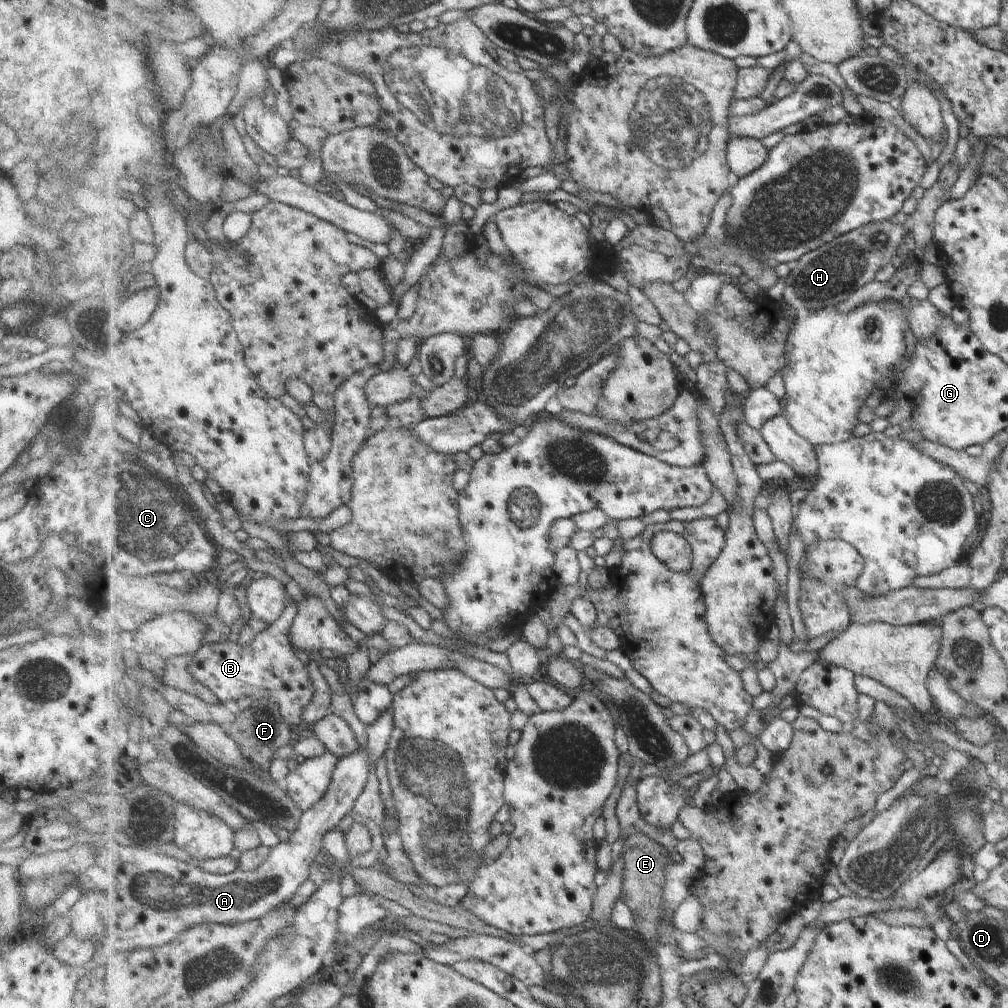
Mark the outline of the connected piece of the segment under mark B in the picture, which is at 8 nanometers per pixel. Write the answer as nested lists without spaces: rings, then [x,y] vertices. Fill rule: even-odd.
[[[288,599],[288,606],[283,615],[265,630],[255,634],[250,644],[239,642],[202,643],[200,649],[184,659],[188,671],[205,686],[208,686],[220,702],[239,700],[249,696],[252,700],[268,698],[279,705],[280,714],[285,722],[301,732],[305,728],[303,708],[313,702],[315,686],[309,678],[307,666],[297,658],[291,648],[288,633],[298,613],[297,602]]]

